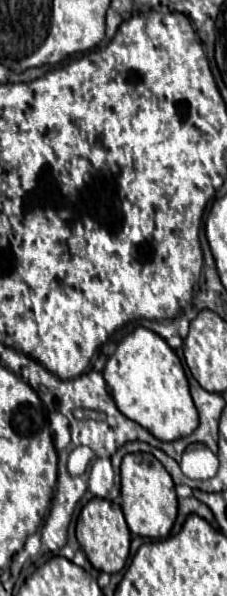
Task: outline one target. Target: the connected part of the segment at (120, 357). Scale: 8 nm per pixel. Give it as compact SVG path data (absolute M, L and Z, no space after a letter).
M144 326L132 330L108 358L104 378L118 410L142 428L150 430L158 440L178 440L196 430L198 412L188 390L182 362L156 332Z

